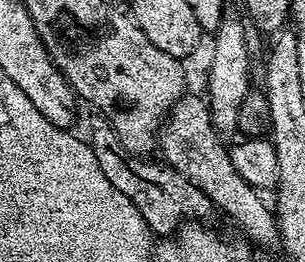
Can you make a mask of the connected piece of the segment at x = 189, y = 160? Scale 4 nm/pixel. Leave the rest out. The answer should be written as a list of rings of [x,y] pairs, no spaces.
[[[185,95],[176,102],[171,113],[164,118],[158,138],[158,149],[169,169],[178,171],[202,195],[206,195],[217,210],[220,209],[237,225],[239,232],[253,246],[273,245],[280,239],[280,232],[276,226],[275,212],[263,201],[261,194],[253,189],[246,179],[234,171],[231,152],[220,143],[221,134],[216,132],[212,122],[212,112],[208,109],[208,102],[203,96],[191,97]]]

